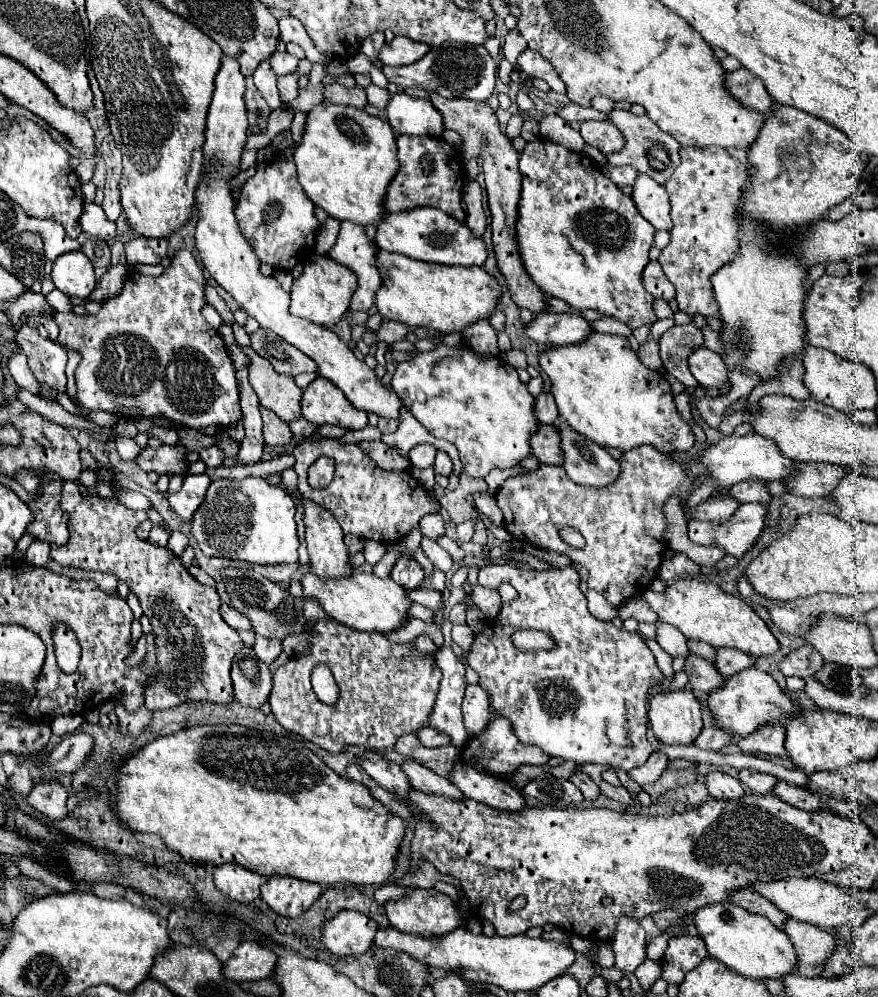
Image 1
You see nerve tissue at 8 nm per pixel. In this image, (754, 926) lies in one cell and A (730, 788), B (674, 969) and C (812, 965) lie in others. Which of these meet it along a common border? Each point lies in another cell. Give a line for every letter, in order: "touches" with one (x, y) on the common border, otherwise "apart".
A: apart
B: touches (704, 944)
C: touches (793, 945)

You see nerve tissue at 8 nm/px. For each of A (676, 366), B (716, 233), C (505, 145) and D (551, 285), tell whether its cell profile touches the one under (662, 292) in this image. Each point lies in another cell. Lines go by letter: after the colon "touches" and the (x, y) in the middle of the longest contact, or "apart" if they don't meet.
A: apart
B: touches (668, 278)
C: apart
D: touches (643, 281)

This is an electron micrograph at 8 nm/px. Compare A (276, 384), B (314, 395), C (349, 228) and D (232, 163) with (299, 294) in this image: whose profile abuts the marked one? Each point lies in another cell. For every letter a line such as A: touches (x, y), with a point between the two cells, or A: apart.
A: apart
B: apart
C: touches (348, 268)
D: touches (303, 318)

